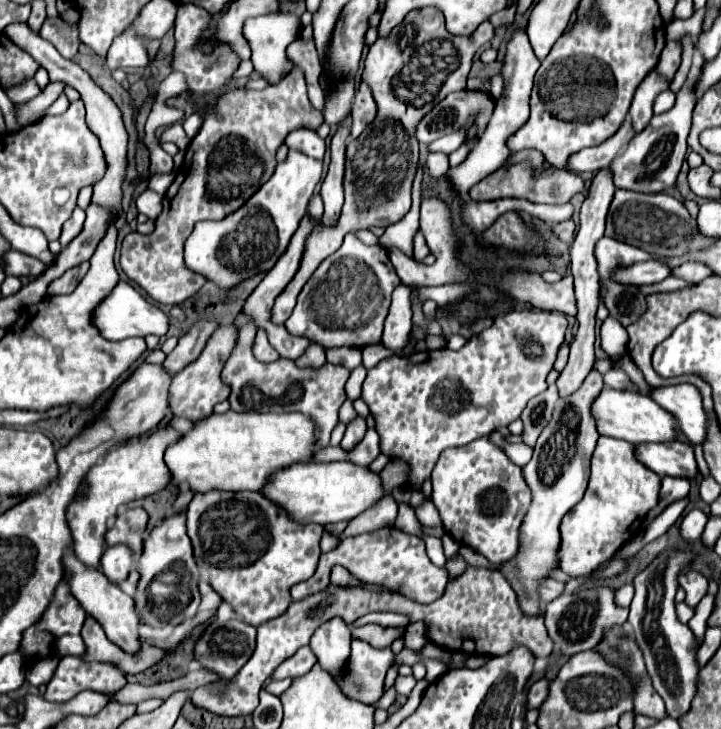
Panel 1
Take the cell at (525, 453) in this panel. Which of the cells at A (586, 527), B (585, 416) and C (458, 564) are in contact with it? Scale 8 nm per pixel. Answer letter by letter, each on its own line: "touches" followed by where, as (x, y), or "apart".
A: apart
B: touches (531, 457)
C: apart

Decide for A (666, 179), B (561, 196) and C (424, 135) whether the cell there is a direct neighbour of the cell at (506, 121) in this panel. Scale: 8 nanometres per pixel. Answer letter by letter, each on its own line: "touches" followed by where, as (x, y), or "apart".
A: apart
B: touches (489, 174)
C: touches (487, 122)

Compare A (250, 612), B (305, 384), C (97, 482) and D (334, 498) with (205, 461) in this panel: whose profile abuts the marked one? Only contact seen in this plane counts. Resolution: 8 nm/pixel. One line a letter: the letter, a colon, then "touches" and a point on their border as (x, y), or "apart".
A: touches (228, 489)
B: touches (284, 412)
C: touches (166, 461)
D: touches (283, 468)

